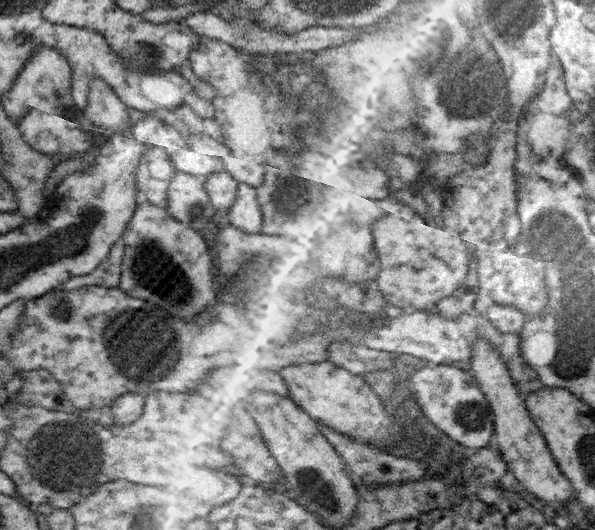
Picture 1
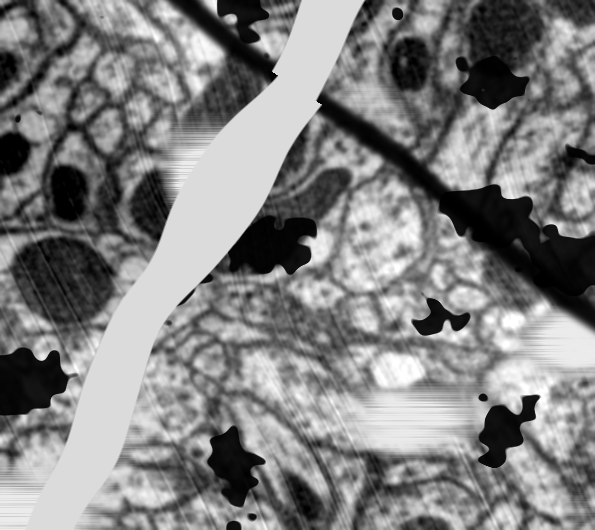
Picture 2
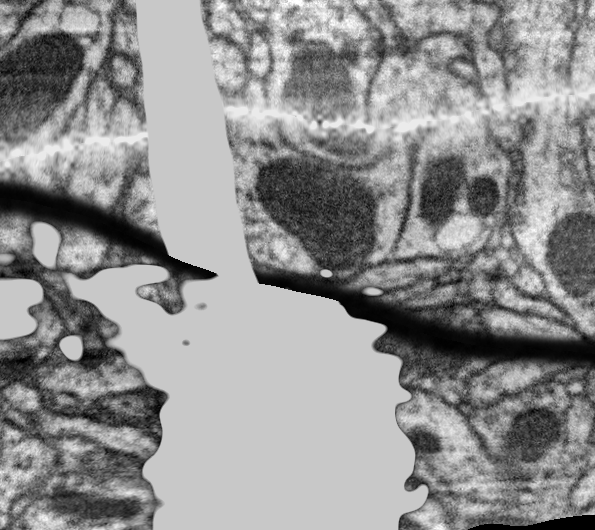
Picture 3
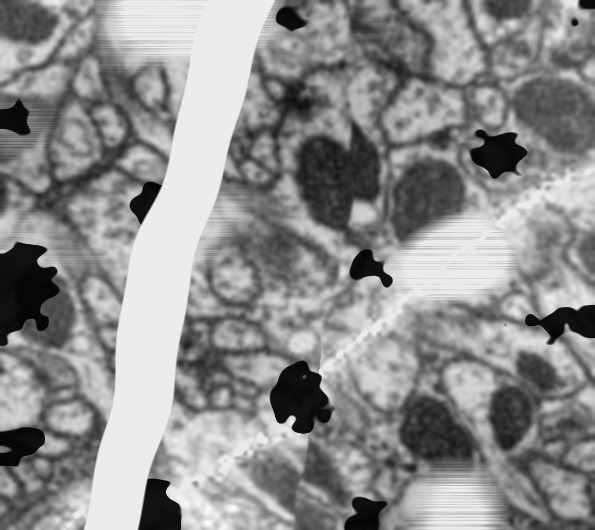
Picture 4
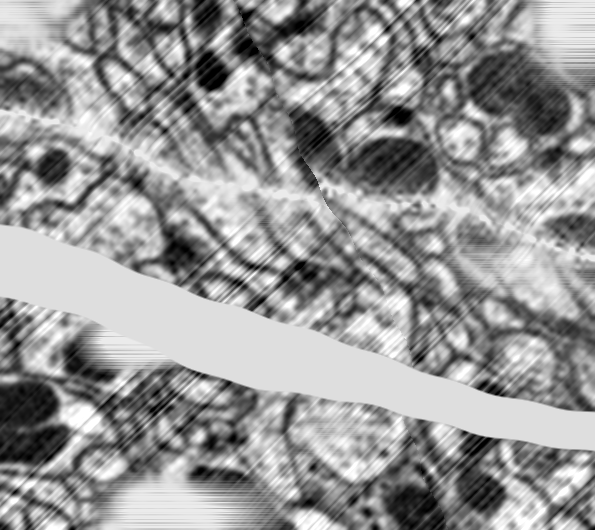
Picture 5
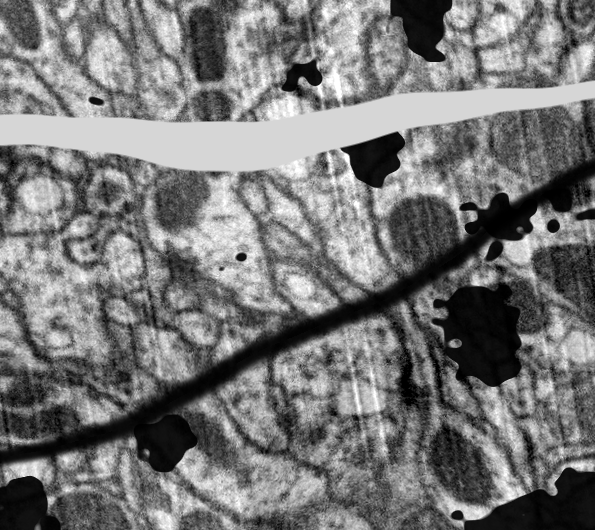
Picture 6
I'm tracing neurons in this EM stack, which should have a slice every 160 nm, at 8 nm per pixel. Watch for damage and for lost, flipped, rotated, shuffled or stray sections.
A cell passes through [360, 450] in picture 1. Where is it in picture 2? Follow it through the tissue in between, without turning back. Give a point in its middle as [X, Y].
[349, 475]

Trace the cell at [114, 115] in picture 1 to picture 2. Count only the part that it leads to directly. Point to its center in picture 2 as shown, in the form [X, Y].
[58, 28]

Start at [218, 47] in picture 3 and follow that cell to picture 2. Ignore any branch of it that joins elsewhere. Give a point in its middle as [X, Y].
[141, 110]

